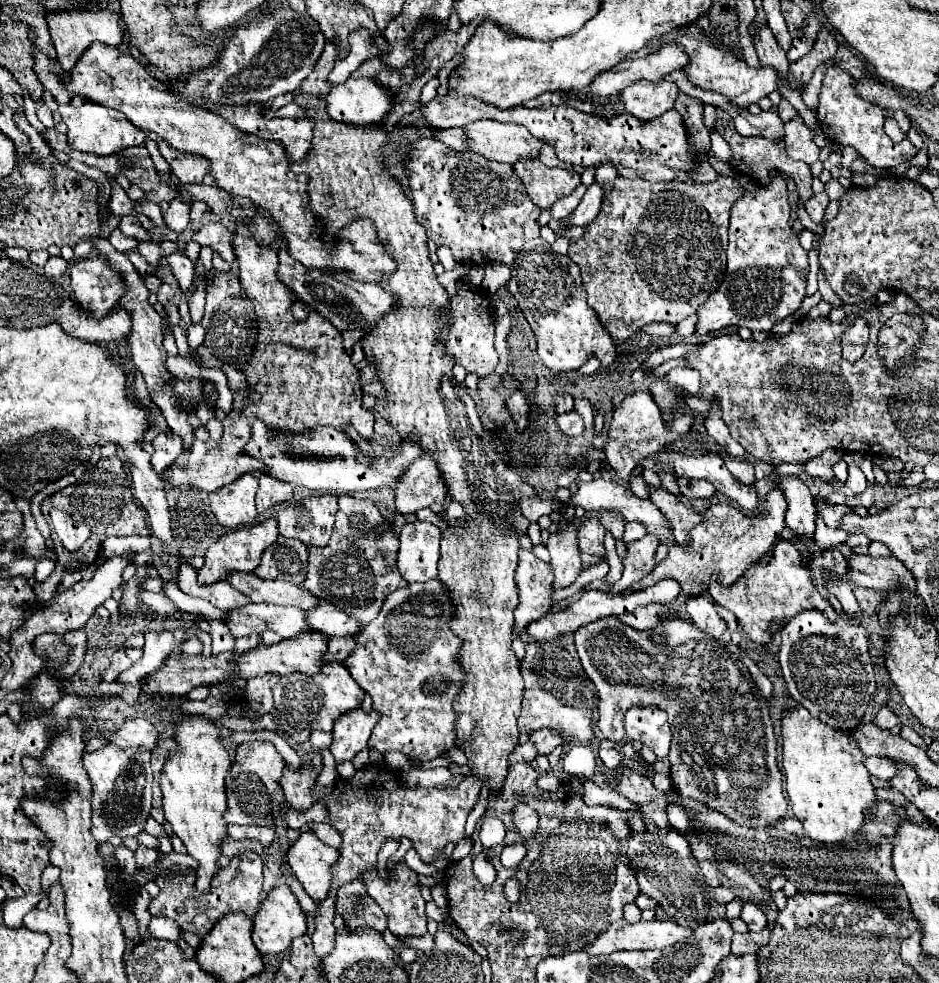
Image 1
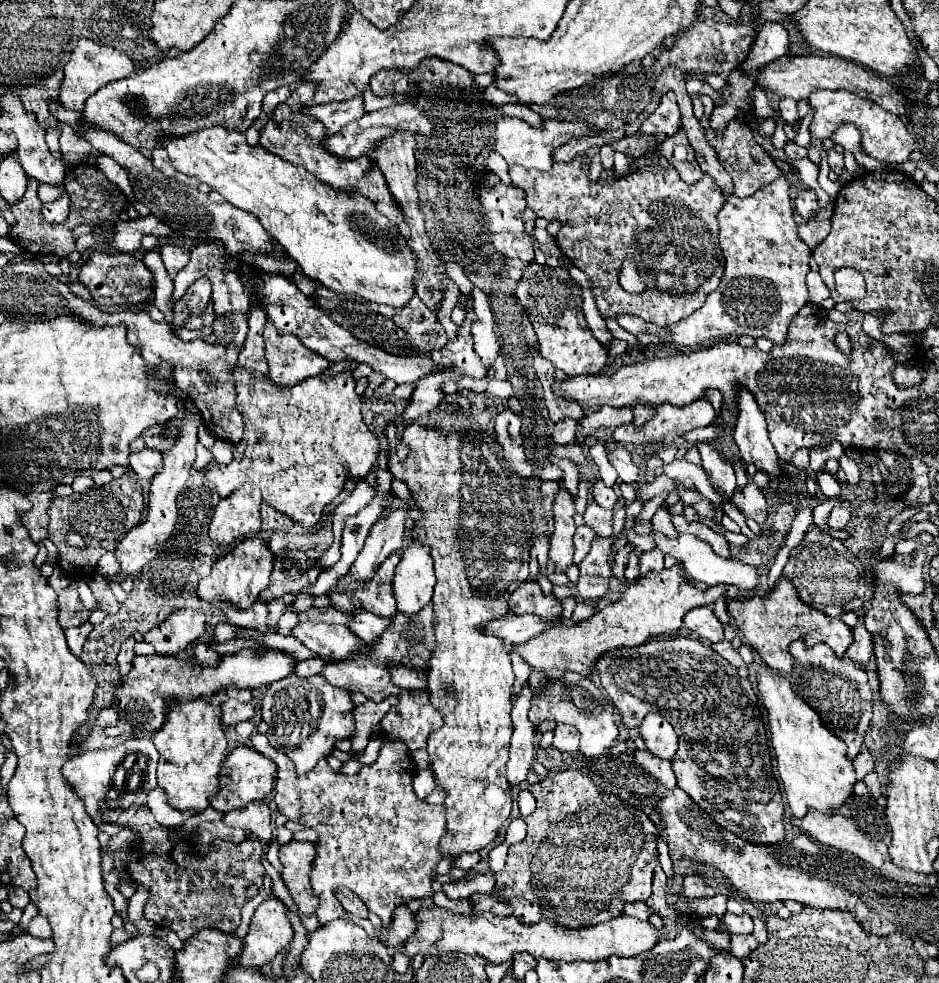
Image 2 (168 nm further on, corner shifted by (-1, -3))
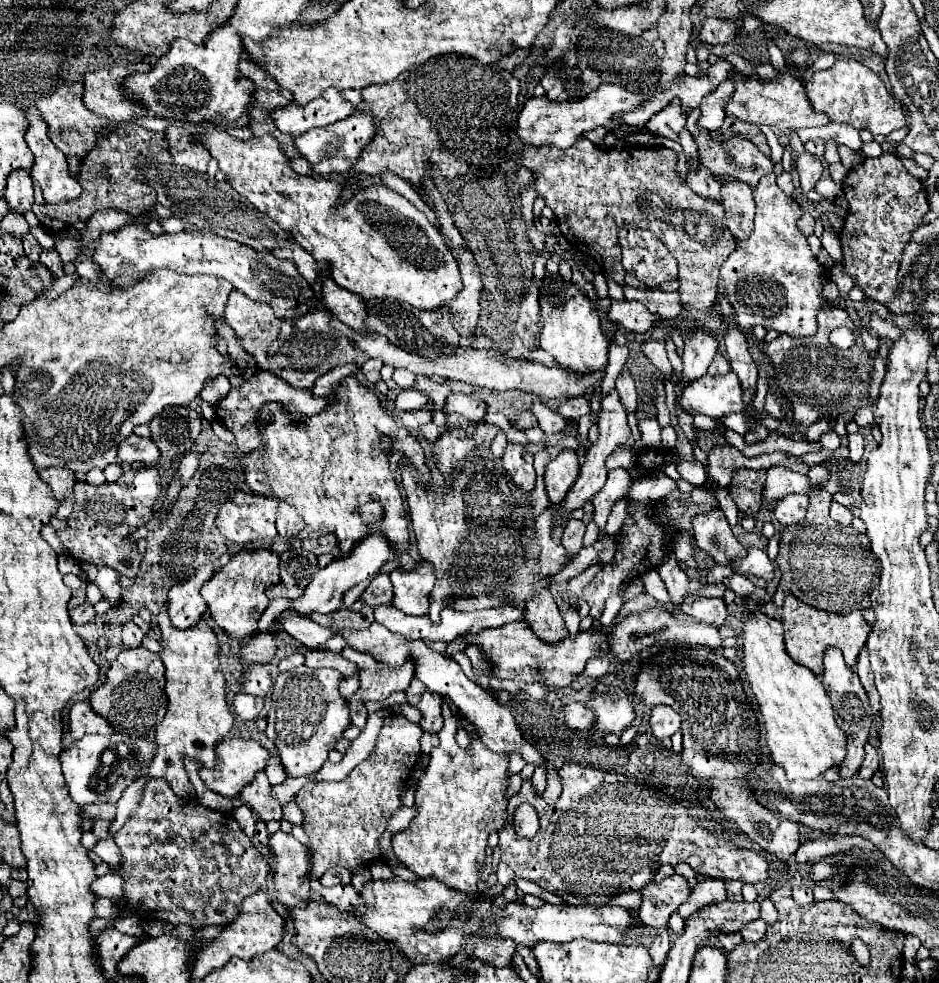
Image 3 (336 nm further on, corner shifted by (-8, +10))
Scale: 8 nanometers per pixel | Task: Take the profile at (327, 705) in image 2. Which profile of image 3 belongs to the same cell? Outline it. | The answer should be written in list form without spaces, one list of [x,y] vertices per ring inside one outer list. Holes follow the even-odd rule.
[[[300,666],[296,670],[284,672],[276,678],[274,688],[272,688],[272,708],[268,712],[268,726],[266,726],[266,736],[268,740],[274,742],[274,746],[280,752],[282,766],[288,776],[310,776],[314,774],[328,758],[328,752],[336,746],[336,742],[342,738],[342,732],[350,724],[350,710],[346,698],[338,692],[342,674],[332,668],[320,668],[320,670],[310,670],[306,666]]]

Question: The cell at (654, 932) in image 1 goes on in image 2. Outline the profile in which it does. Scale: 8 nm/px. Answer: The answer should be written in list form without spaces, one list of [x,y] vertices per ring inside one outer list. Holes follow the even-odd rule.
[[[423,909],[415,915],[415,919],[421,923],[413,937],[405,941],[405,953],[409,957],[421,953],[423,957],[429,955],[441,955],[449,951],[461,951],[461,953],[477,953],[485,957],[491,963],[505,963],[513,959],[513,953],[527,951],[535,959],[563,959],[563,961],[599,961],[607,959],[611,955],[617,957],[635,957],[639,953],[651,951],[659,941],[663,941],[663,933],[655,929],[649,921],[641,921],[635,917],[619,915],[607,923],[585,927],[585,929],[563,929],[557,923],[551,921],[539,921],[537,925],[525,925],[517,921],[515,917],[493,917],[491,913],[483,913],[477,917],[471,915],[451,915],[447,909]]]

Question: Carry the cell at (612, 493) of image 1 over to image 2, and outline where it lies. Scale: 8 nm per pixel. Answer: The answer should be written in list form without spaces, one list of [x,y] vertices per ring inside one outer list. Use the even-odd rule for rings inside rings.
[[[651,529],[651,537],[655,541],[655,547],[661,549],[663,553],[675,557],[675,559],[681,559],[687,573],[697,579],[697,581],[703,581],[707,585],[719,585],[719,583],[725,583],[725,585],[737,585],[741,591],[755,591],[757,589],[757,567],[753,565],[743,565],[741,561],[737,559],[723,559],[719,555],[715,555],[711,551],[711,547],[707,547],[705,541],[697,539],[695,535],[689,535],[689,533],[679,533],[677,537],[667,537],[665,533],[657,531],[657,529]]]

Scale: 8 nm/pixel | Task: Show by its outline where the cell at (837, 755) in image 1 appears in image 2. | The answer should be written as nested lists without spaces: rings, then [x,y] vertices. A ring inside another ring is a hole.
[[[761,665],[759,671],[757,671],[757,689],[759,689],[759,695],[769,711],[769,725],[771,725],[771,745],[773,745],[773,751],[775,751],[775,757],[777,757],[777,769],[779,769],[779,777],[781,777],[781,783],[783,783],[783,793],[787,797],[787,803],[793,811],[793,815],[797,819],[803,819],[809,809],[815,809],[815,811],[821,811],[821,813],[827,813],[827,811],[837,811],[839,805],[845,805],[851,797],[853,797],[853,787],[857,783],[857,777],[855,777],[855,769],[853,769],[853,763],[851,759],[847,759],[847,753],[845,753],[845,743],[835,737],[819,719],[819,715],[793,691],[791,683],[779,675],[777,671]]]

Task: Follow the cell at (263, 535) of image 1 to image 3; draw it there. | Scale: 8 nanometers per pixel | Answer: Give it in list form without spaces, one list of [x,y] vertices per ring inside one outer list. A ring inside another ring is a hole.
[[[270,550],[258,552],[240,552],[230,558],[230,562],[220,568],[200,590],[204,602],[208,604],[210,616],[214,622],[234,640],[244,640],[258,632],[258,618],[268,608],[270,600],[266,596],[266,588],[280,584],[278,574],[280,558]]]

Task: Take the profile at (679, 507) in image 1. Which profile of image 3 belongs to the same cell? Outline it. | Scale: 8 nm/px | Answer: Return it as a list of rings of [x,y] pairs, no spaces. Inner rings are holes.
[[[720,508],[698,514],[694,520],[694,538],[702,550],[714,556],[722,566],[730,566],[730,558],[744,558],[746,548],[734,538],[728,520]]]

